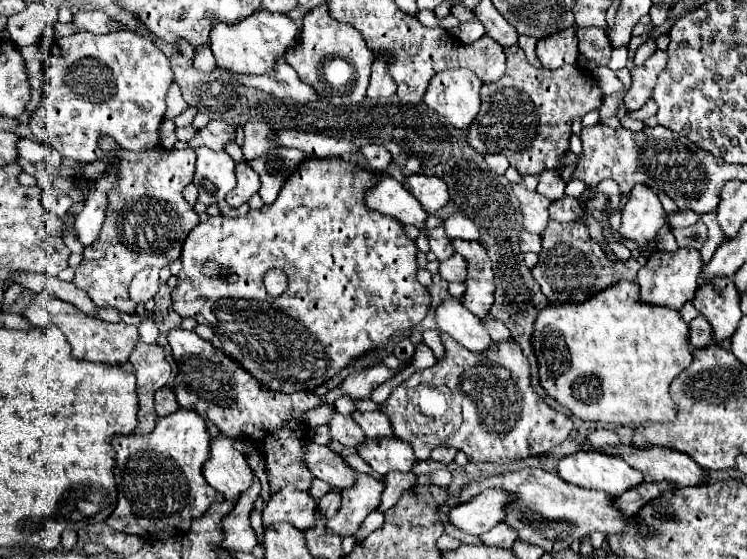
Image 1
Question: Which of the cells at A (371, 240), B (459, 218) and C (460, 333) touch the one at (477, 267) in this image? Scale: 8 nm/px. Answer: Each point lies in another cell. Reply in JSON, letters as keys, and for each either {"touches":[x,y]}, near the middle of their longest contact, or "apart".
{"A":"apart","B":{"touches":[465,239]},"C":{"touches":[470,311]}}

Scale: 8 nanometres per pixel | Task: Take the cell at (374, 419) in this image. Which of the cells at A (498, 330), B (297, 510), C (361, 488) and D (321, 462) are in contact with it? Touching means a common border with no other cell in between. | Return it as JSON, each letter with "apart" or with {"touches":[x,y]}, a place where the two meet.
{"A":"apart","B":"apart","C":"apart","D":"apart"}

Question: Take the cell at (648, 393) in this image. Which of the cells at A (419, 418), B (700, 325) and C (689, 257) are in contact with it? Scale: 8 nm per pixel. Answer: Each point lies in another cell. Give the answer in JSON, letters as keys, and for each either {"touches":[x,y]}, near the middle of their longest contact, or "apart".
{"A":{"touches":[567,412]},"B":{"touches":[688,337]},"C":{"touches":[652,304]}}

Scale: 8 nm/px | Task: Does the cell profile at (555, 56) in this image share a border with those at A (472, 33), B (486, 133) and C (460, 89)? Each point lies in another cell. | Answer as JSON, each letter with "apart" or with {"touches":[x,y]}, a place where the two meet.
{"A":"apart","B":{"touches":[559,67]},"C":"apart"}

